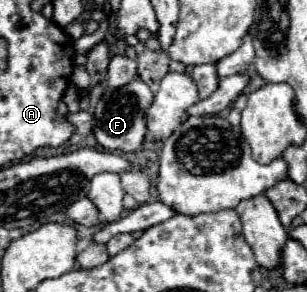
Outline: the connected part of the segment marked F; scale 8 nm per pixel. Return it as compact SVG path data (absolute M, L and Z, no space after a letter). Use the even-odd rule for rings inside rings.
M134 79L124 87L108 89L100 101L94 107L94 137L96 141L106 149L118 149L118 151L138 151L142 143L146 141L146 111L152 103L152 91L150 87Z

